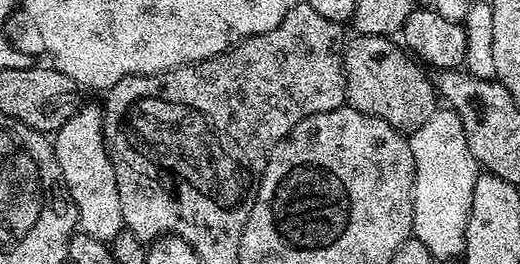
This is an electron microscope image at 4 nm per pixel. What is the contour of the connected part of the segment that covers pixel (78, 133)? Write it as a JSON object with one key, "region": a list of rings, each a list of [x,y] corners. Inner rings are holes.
{"region":[[[99,103],[88,104],[83,106],[71,116],[66,123],[58,129],[54,134],[54,147],[59,166],[62,168],[62,176],[65,179],[65,186],[68,188],[68,198],[72,199],[78,210],[78,228],[79,231],[84,232],[90,238],[96,238],[105,242],[111,242],[124,228],[124,219],[122,218],[122,202],[118,198],[118,178],[114,178],[114,166],[112,160],[108,157],[108,149],[104,147],[104,109]]]}

